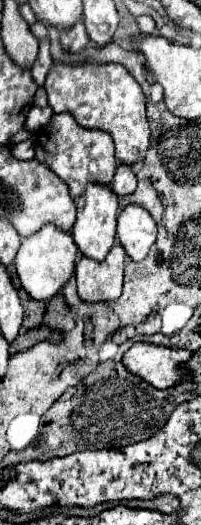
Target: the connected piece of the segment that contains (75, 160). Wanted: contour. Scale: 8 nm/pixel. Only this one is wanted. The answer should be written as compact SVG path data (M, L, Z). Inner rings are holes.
M61 113L53 115L51 121L35 133L35 137L37 137L35 157L67 183L73 199L77 199L89 183L99 183L99 185L111 183L117 169L117 161L113 155L115 153L113 141L111 137L107 137L107 133L83 129L69 113Z

